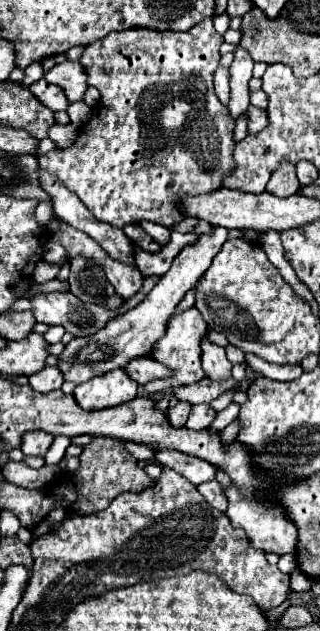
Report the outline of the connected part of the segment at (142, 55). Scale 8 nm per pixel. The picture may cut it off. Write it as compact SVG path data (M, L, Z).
M204 19L190 31L126 29L90 43L80 63L88 71L88 85L100 89L100 101L92 109L88 123L80 127L74 145L40 155L40 169L54 173L98 221L118 229L140 221L152 221L172 229L186 219L180 209L182 197L218 191L222 177L234 169L236 119L218 101L212 87L222 43L224 39L216 33L212 19Z

